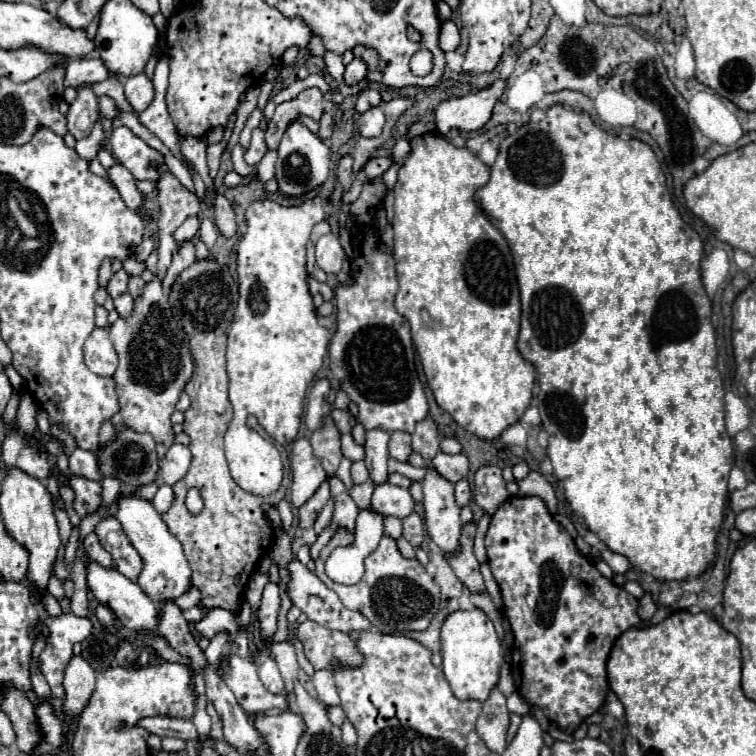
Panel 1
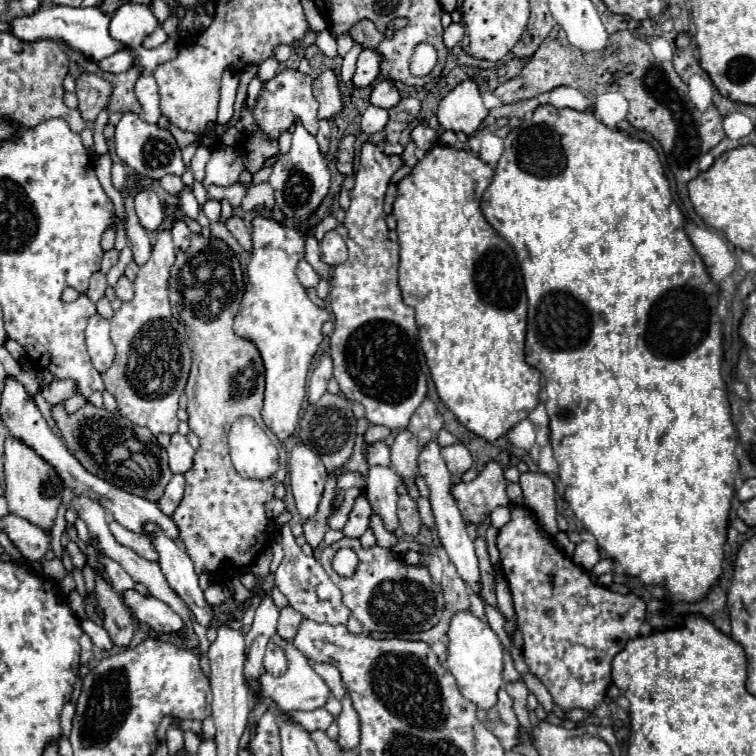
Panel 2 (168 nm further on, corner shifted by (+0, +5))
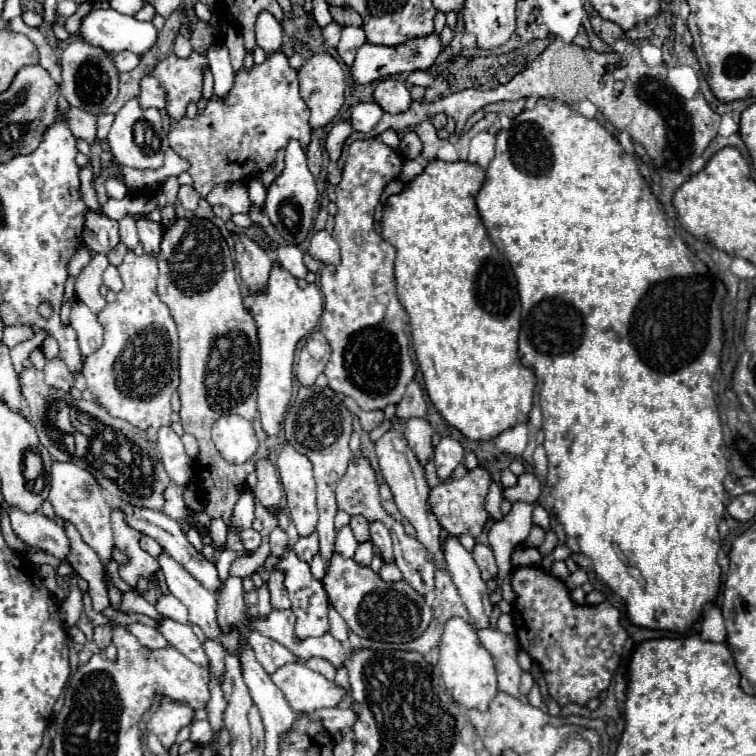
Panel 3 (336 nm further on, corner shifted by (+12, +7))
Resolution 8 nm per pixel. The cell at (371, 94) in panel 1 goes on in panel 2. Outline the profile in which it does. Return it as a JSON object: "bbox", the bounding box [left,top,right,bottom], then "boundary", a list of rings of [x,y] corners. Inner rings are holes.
{"bbox":[370,79,400,109],"boundary":[[[388,79],[380,81],[374,85],[374,91],[370,95],[370,103],[382,109],[392,109],[400,103],[400,91],[396,89],[396,85]]]}

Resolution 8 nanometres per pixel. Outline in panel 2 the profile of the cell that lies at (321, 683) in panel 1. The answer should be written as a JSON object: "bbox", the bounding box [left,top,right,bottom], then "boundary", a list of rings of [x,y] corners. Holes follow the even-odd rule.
{"bbox":[314,663,346,699],"boundary":[[[318,663],[318,665],[314,665],[314,671],[326,681],[326,685],[330,687],[330,691],[332,691],[332,695],[336,699],[342,699],[346,695],[340,671],[334,665],[330,665],[330,663]]]}

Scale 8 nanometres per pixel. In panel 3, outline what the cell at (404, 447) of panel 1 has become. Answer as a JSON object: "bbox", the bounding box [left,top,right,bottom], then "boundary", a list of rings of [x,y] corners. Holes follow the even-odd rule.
{"bbox":[376,429,444,567],"boundary":[[[390,429],[386,431],[378,441],[376,441],[376,455],[378,455],[378,465],[384,475],[384,481],[394,493],[396,505],[400,513],[416,527],[416,537],[426,545],[428,549],[428,559],[434,561],[436,567],[444,567],[442,559],[442,539],[440,539],[440,523],[436,517],[430,513],[430,507],[426,503],[428,499],[428,483],[424,479],[424,467],[416,461],[416,455],[408,449],[408,441],[400,429]]]}

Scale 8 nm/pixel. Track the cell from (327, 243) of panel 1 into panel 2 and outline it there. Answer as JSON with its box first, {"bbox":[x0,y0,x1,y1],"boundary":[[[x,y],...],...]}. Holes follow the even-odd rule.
{"bbox":[320,231,348,265],"boundary":[[[330,231],[324,235],[324,239],[320,241],[320,247],[322,247],[322,261],[328,263],[328,265],[340,265],[348,259],[348,249],[346,249],[346,243],[344,239],[336,233],[336,231]]]}

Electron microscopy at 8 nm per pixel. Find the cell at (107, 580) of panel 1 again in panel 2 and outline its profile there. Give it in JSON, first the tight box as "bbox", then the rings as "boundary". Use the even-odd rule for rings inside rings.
{"bbox":[124,589,184,635],"boundary":[[[134,589],[124,593],[124,603],[130,607],[134,617],[142,625],[146,625],[158,633],[172,635],[172,631],[180,631],[180,627],[184,627],[184,621],[180,619],[180,615],[176,615],[166,603],[162,603],[154,597],[144,597]]]}

